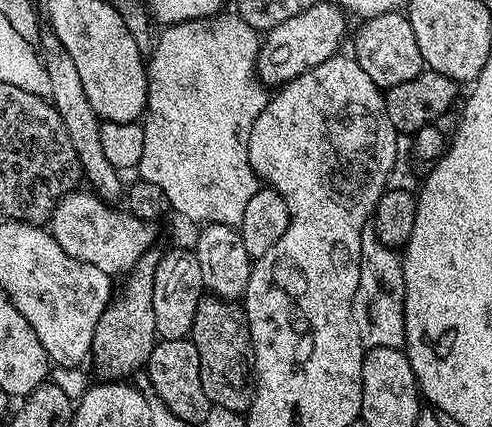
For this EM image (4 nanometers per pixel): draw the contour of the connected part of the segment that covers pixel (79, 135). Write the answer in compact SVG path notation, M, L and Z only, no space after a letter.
M51 32L41 33L38 43L42 51L42 61L46 68L46 76L50 76L50 101L56 107L58 116L62 116L62 124L66 124L66 132L70 132L70 142L74 144L74 152L78 152L78 160L83 177L90 187L91 193L103 202L116 204L125 193L125 183L120 183L121 171L106 160L102 152L102 119L90 108L90 100L86 100L86 92L82 88L82 76L78 76L78 68L74 60L70 60L70 52L62 48L58 36Z

